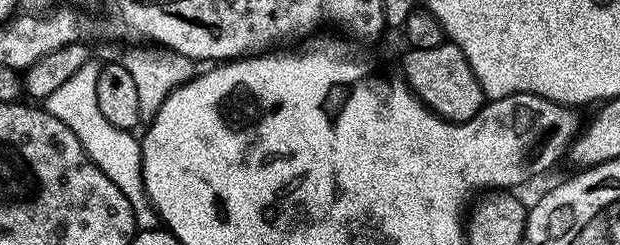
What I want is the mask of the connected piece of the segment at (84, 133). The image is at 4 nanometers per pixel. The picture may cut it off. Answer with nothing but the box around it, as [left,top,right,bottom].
[46,66,157,229]

